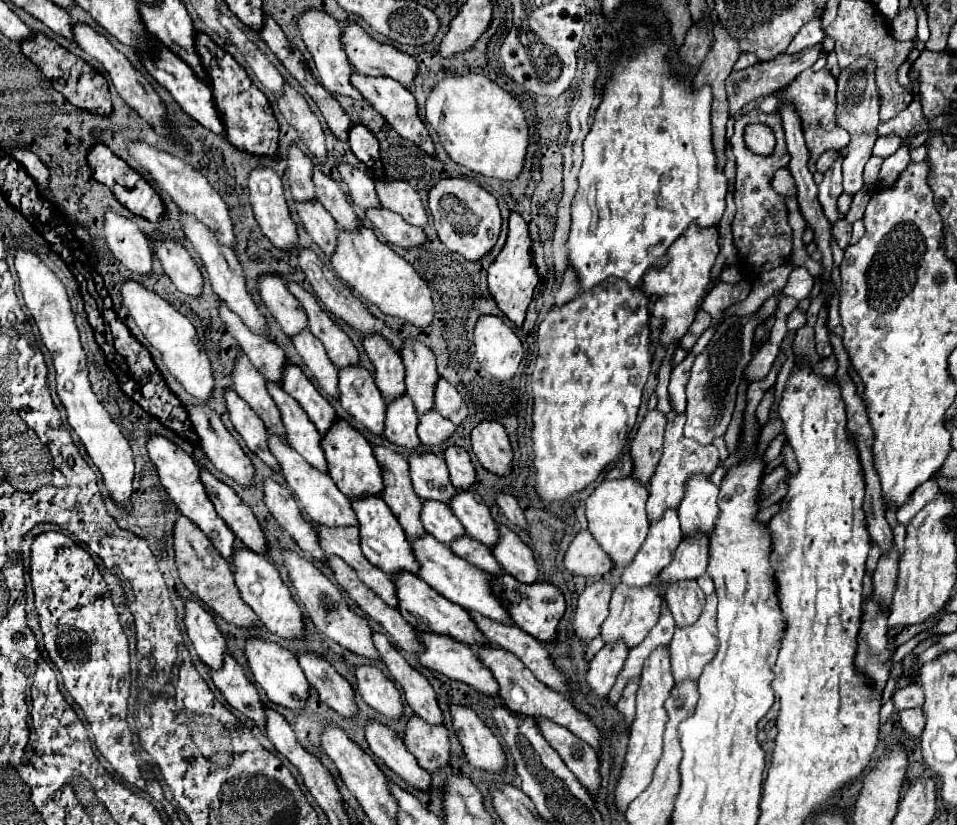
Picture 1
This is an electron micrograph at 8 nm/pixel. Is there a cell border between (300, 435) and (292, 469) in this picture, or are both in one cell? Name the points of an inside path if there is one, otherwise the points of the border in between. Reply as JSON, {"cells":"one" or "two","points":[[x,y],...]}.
{"cells":"two","points":[[286,440],[311,467],[318,469],[321,473],[328,473]]}

